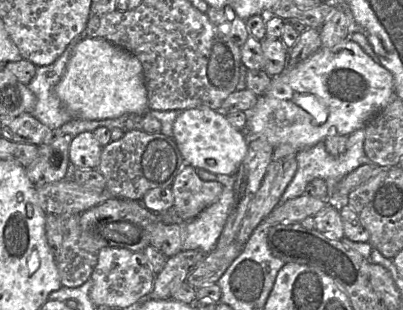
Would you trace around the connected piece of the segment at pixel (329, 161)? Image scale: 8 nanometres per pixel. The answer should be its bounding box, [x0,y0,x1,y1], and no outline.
[280,128,371,203]

